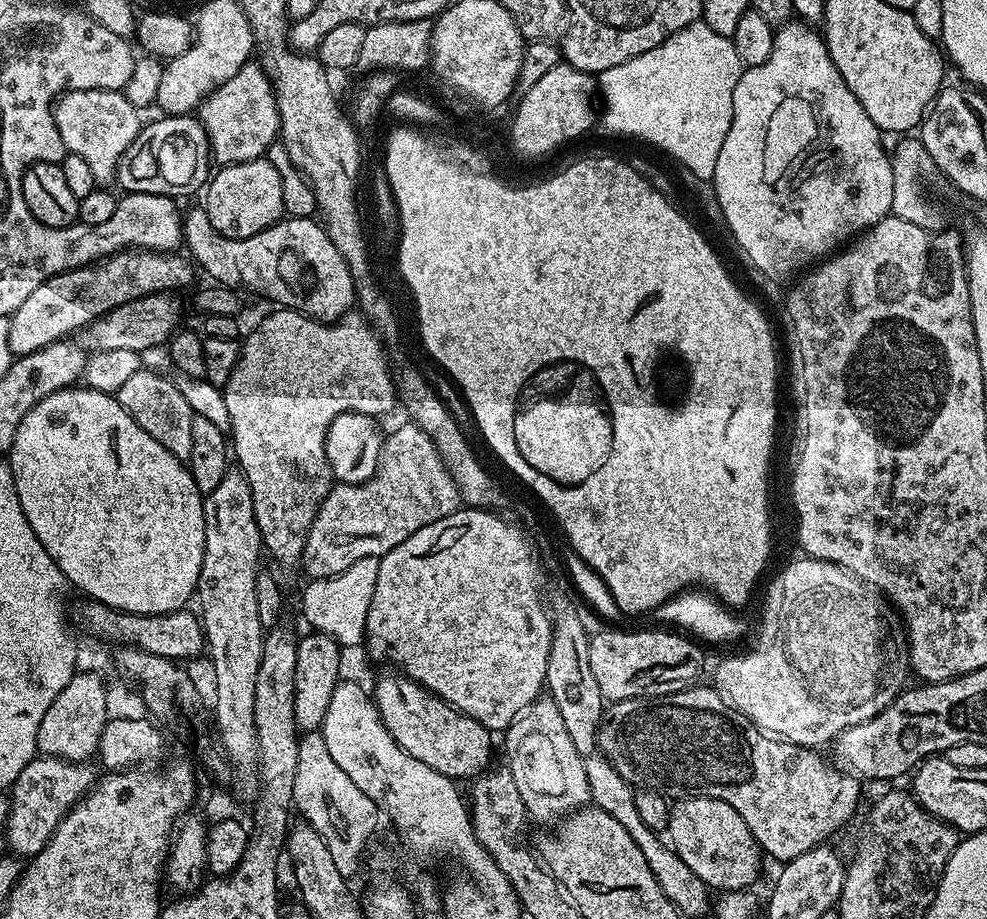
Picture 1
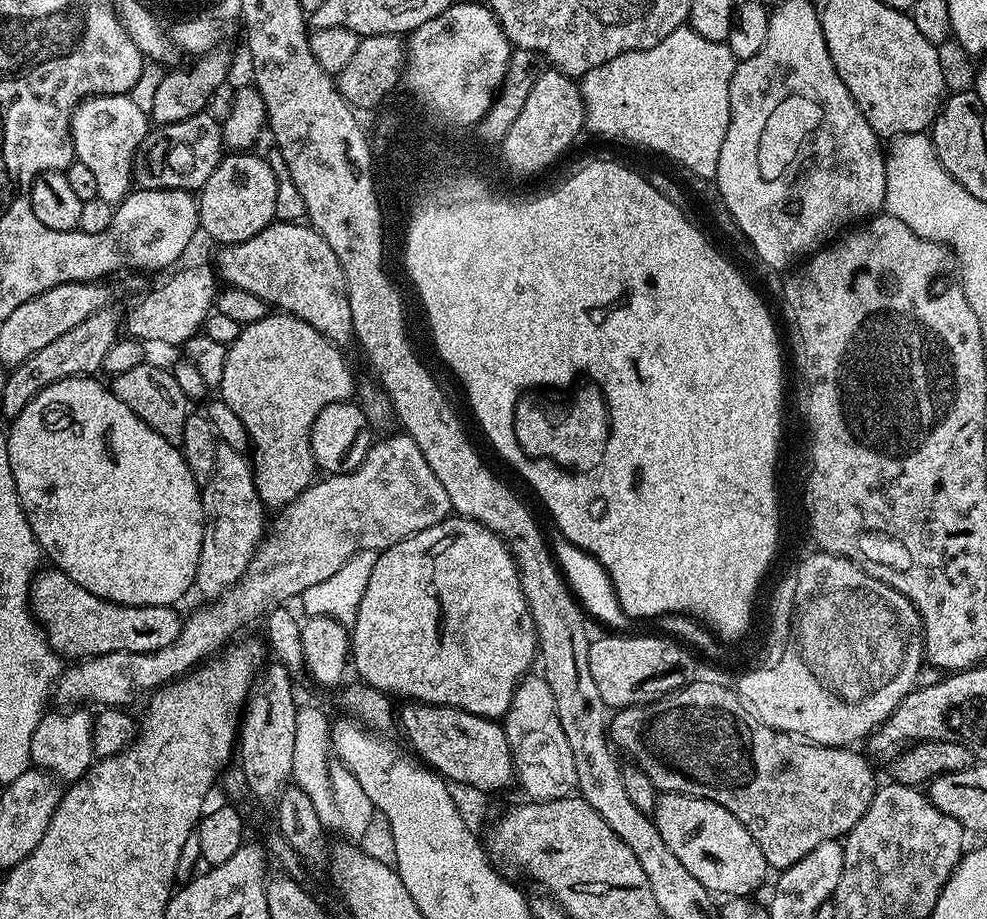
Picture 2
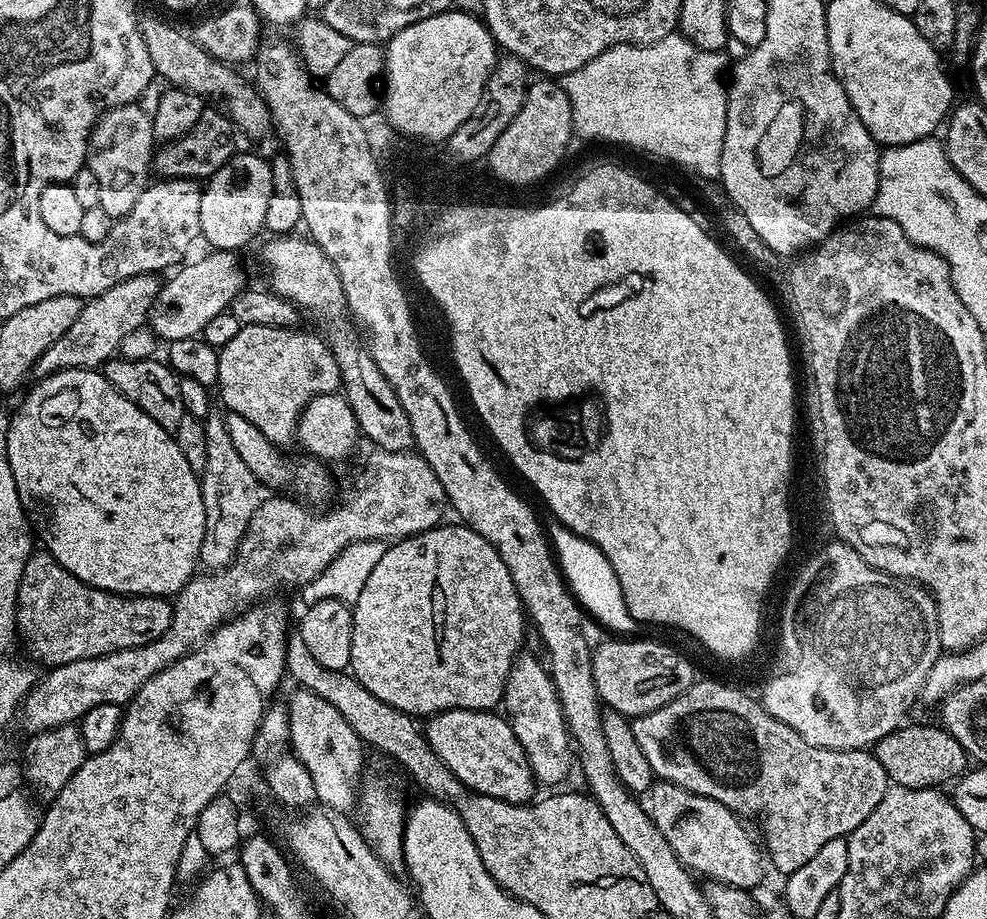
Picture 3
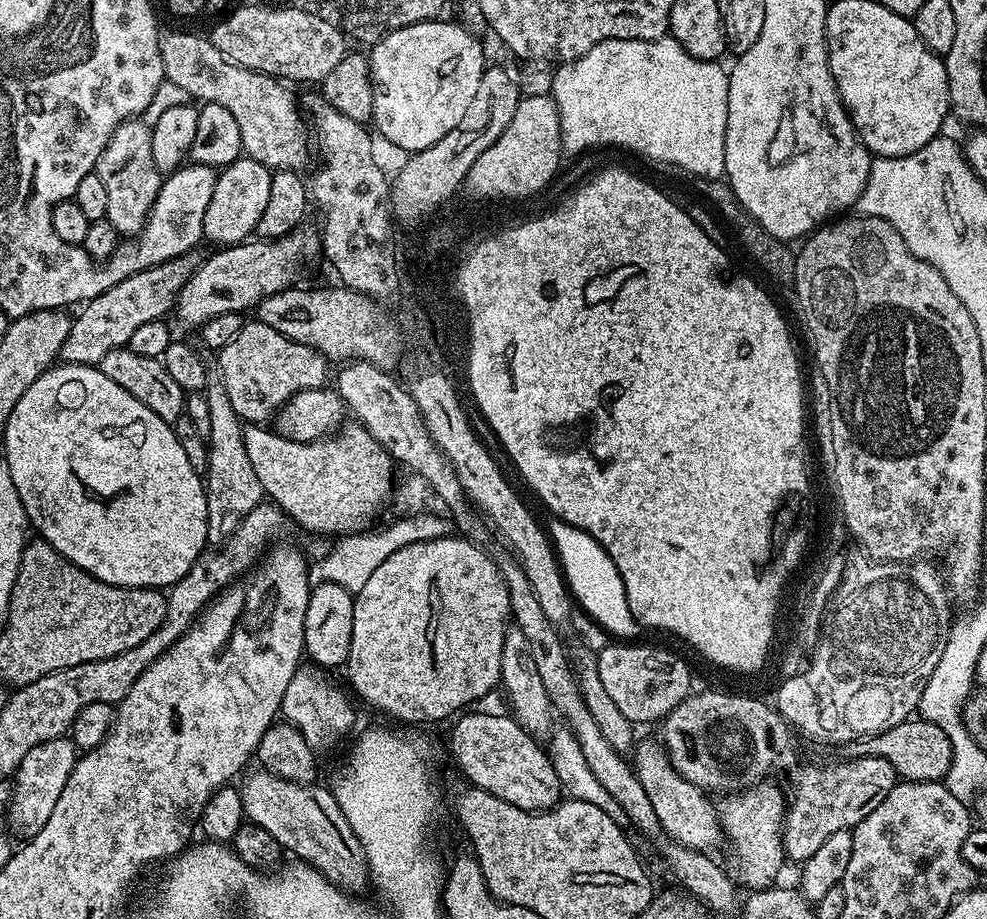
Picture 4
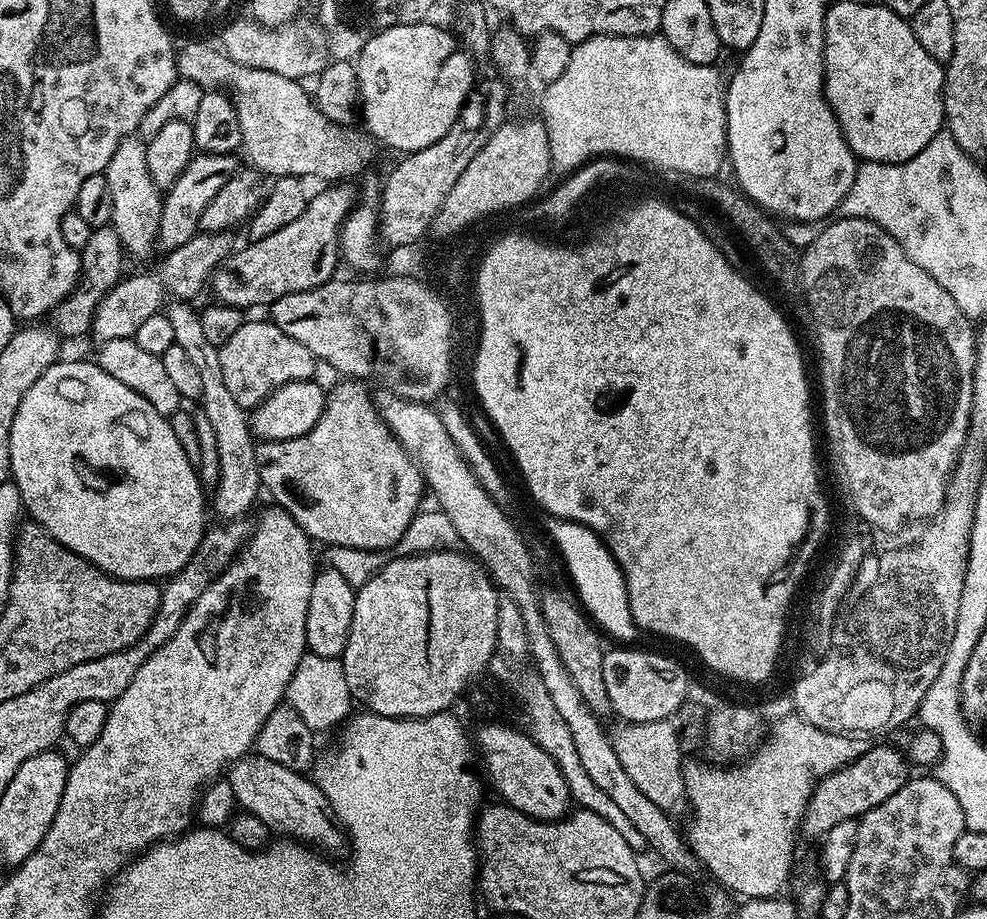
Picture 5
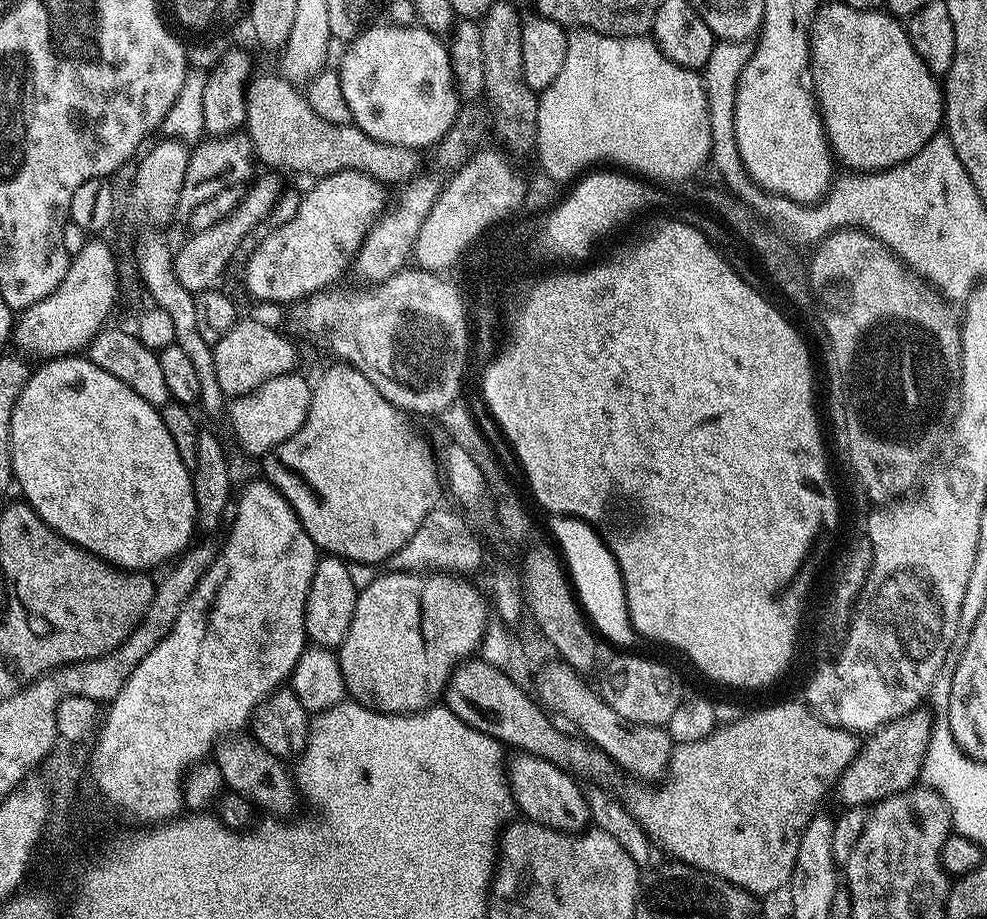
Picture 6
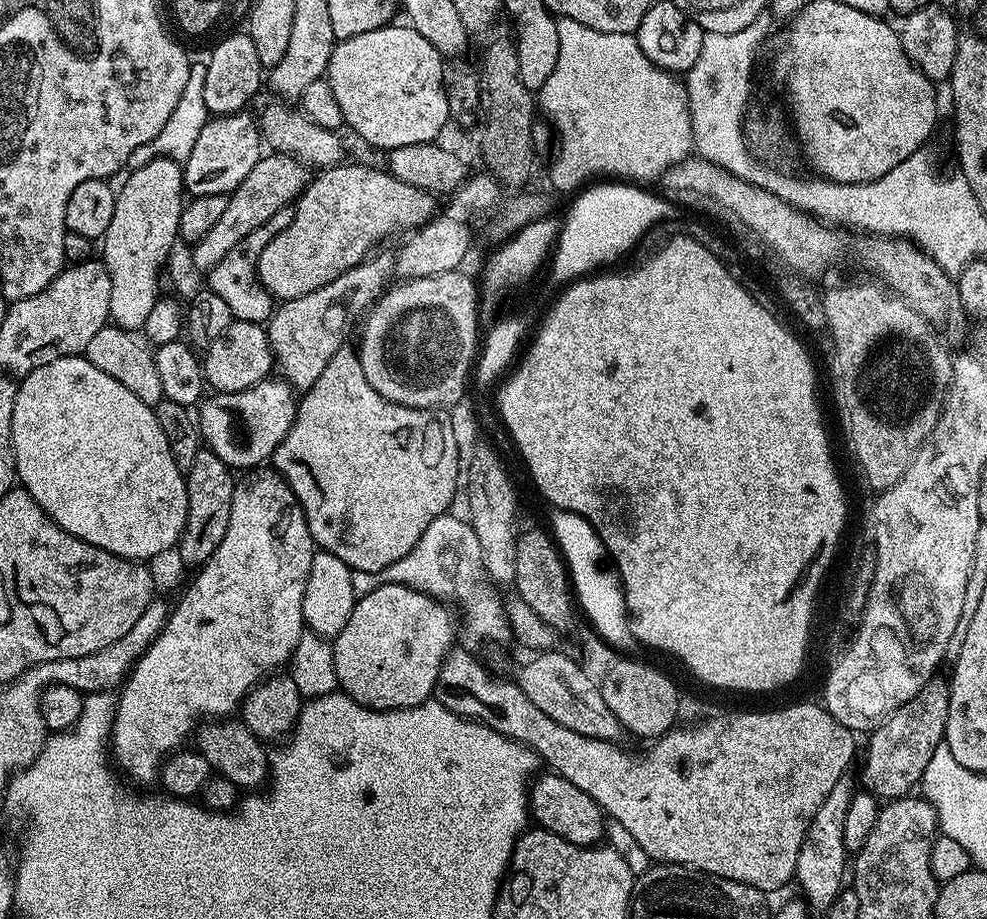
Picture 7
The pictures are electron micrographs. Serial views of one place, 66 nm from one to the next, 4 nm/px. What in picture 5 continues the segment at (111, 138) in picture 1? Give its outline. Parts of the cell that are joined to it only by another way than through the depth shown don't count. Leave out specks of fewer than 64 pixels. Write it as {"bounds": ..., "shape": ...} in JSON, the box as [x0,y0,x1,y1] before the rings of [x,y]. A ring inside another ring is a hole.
{"bounds":[102,138,164,260],"shape":[[[127,138],[121,142],[102,174],[110,182],[110,194],[114,197],[110,226],[118,234],[125,253],[144,260],[152,251],[157,251],[164,201],[161,189],[156,187],[154,178],[150,178],[150,170],[146,166],[145,141],[136,139]]]}

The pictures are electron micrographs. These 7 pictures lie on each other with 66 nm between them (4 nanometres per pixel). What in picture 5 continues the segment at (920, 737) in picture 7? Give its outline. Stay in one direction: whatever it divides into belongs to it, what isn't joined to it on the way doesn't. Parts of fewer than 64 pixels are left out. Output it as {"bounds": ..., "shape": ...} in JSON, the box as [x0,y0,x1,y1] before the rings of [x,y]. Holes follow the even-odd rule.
{"bounds":[802,743,910,837],"shape":[[[877,743],[869,752],[862,754],[854,762],[844,765],[837,772],[831,772],[828,777],[821,780],[812,791],[808,809],[804,815],[802,825],[803,835],[823,837],[838,822],[856,820],[865,816],[874,806],[886,802],[894,790],[898,790],[910,778],[909,761],[899,747],[887,748],[884,744]]]}

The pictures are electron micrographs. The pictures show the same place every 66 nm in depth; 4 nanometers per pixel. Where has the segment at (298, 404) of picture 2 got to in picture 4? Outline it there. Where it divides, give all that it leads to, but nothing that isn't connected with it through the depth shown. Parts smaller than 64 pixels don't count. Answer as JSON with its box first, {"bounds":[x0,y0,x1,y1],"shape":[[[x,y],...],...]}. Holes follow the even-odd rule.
{"bounds":[218,322,330,425],"shape":[[[259,322],[244,323],[242,330],[238,330],[238,338],[230,346],[219,349],[218,359],[220,380],[226,386],[230,406],[248,424],[263,425],[271,421],[294,394],[325,387],[330,380],[329,361],[319,350],[294,342],[286,334],[278,334],[274,326]]]}

